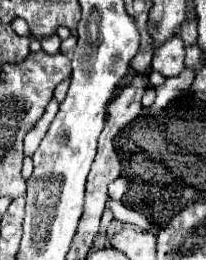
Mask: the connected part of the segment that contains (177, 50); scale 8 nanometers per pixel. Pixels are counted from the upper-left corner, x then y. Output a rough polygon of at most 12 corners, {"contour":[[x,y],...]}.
{"contour":[[178,35],[160,45],[152,69],[180,75],[184,67],[184,43]]}

